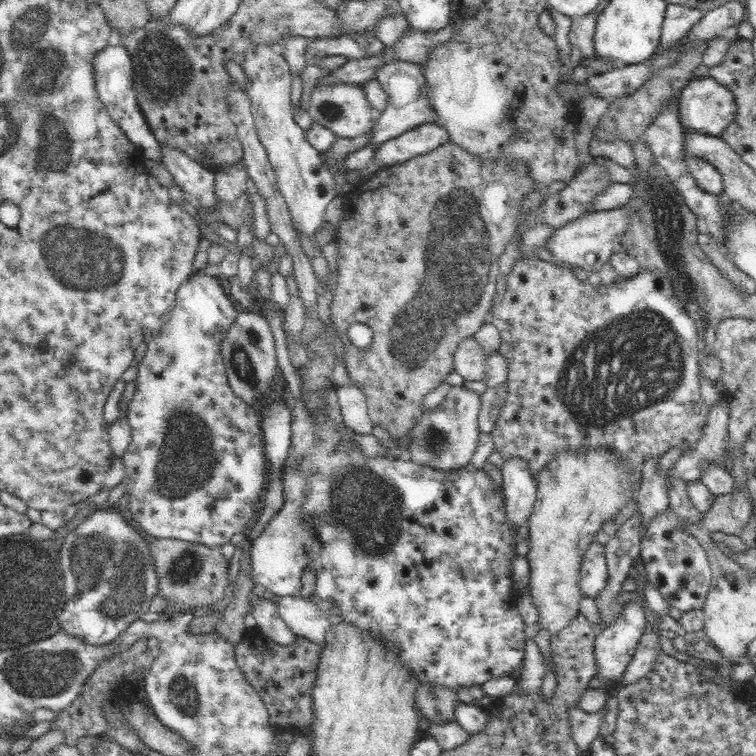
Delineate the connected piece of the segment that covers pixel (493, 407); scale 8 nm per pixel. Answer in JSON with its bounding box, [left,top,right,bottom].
[478,378,510,432]

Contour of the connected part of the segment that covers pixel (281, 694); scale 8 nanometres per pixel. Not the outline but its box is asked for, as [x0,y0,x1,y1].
[235,627,325,740]

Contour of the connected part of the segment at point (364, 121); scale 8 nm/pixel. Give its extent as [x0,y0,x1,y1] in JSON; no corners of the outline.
[308,82,375,138]

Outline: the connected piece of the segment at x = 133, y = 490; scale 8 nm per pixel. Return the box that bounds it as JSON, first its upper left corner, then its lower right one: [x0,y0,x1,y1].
[123,274,267,547]

